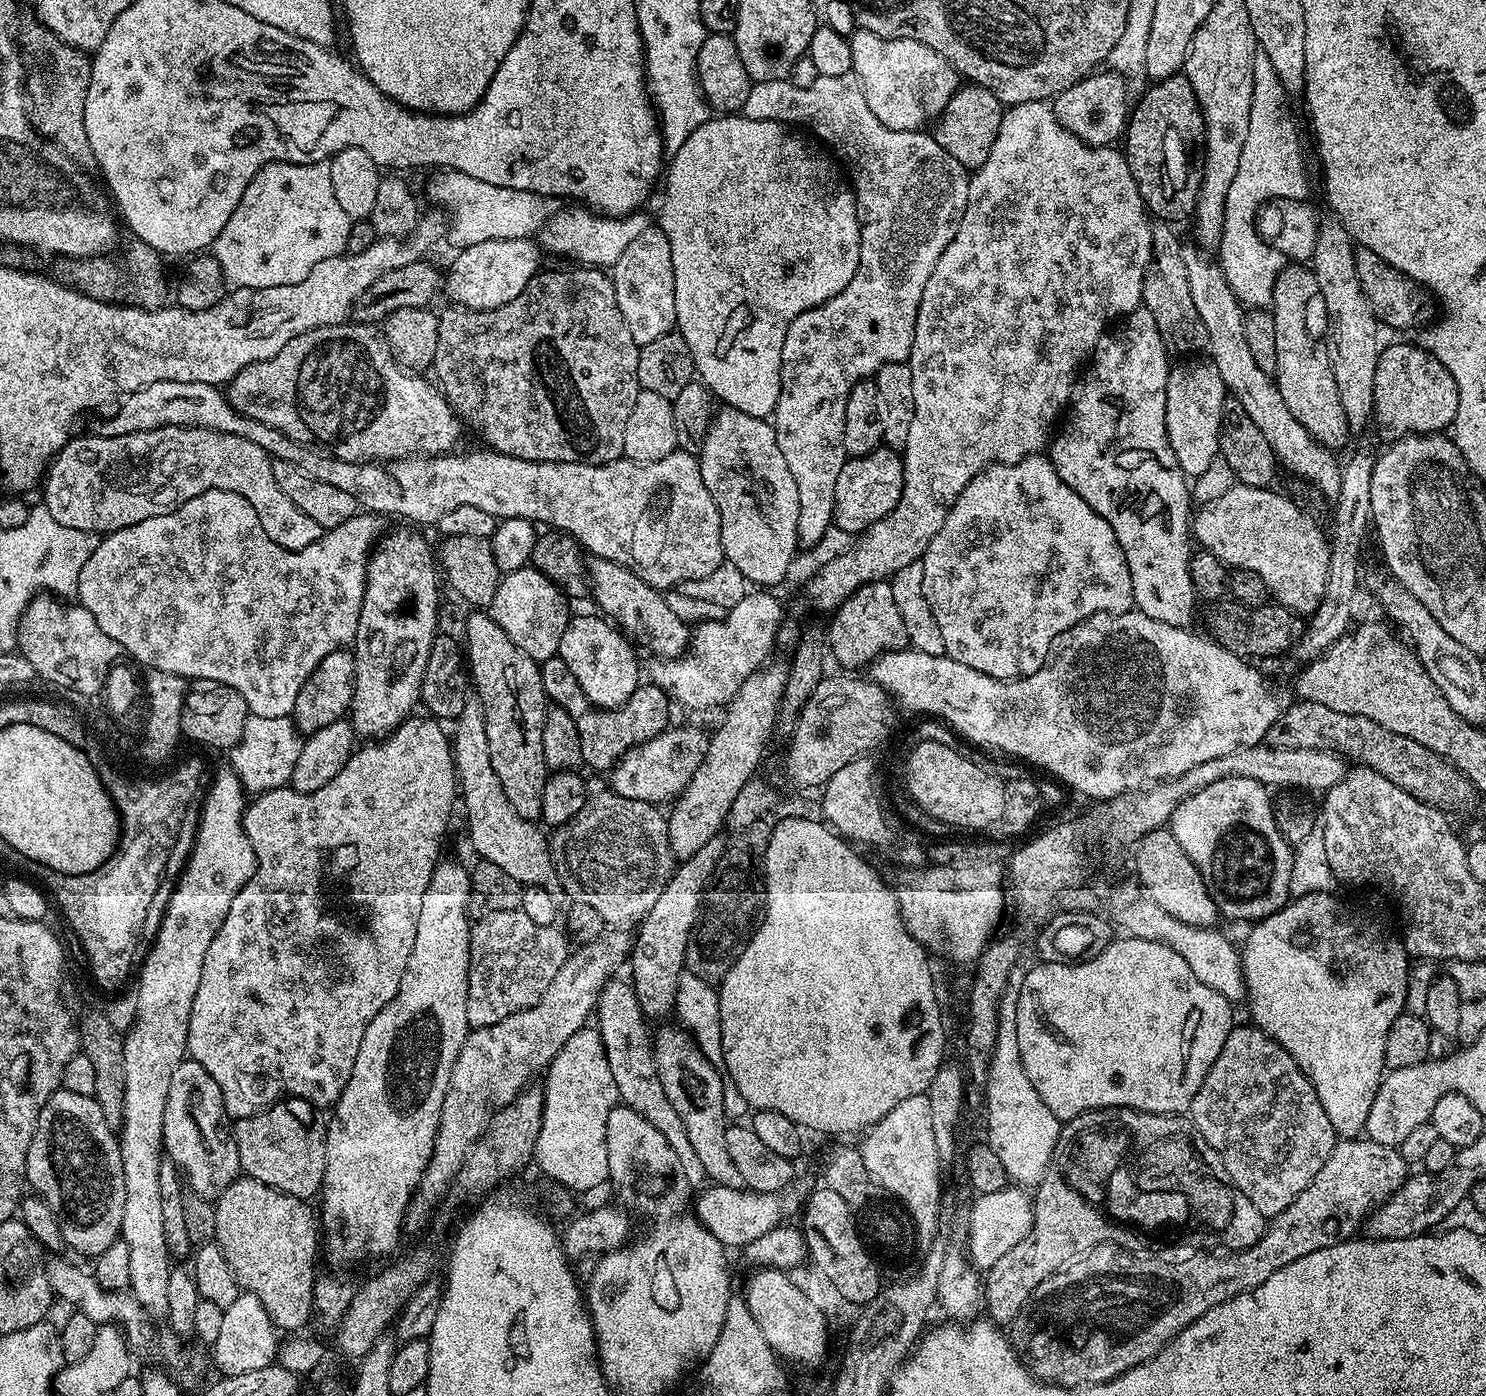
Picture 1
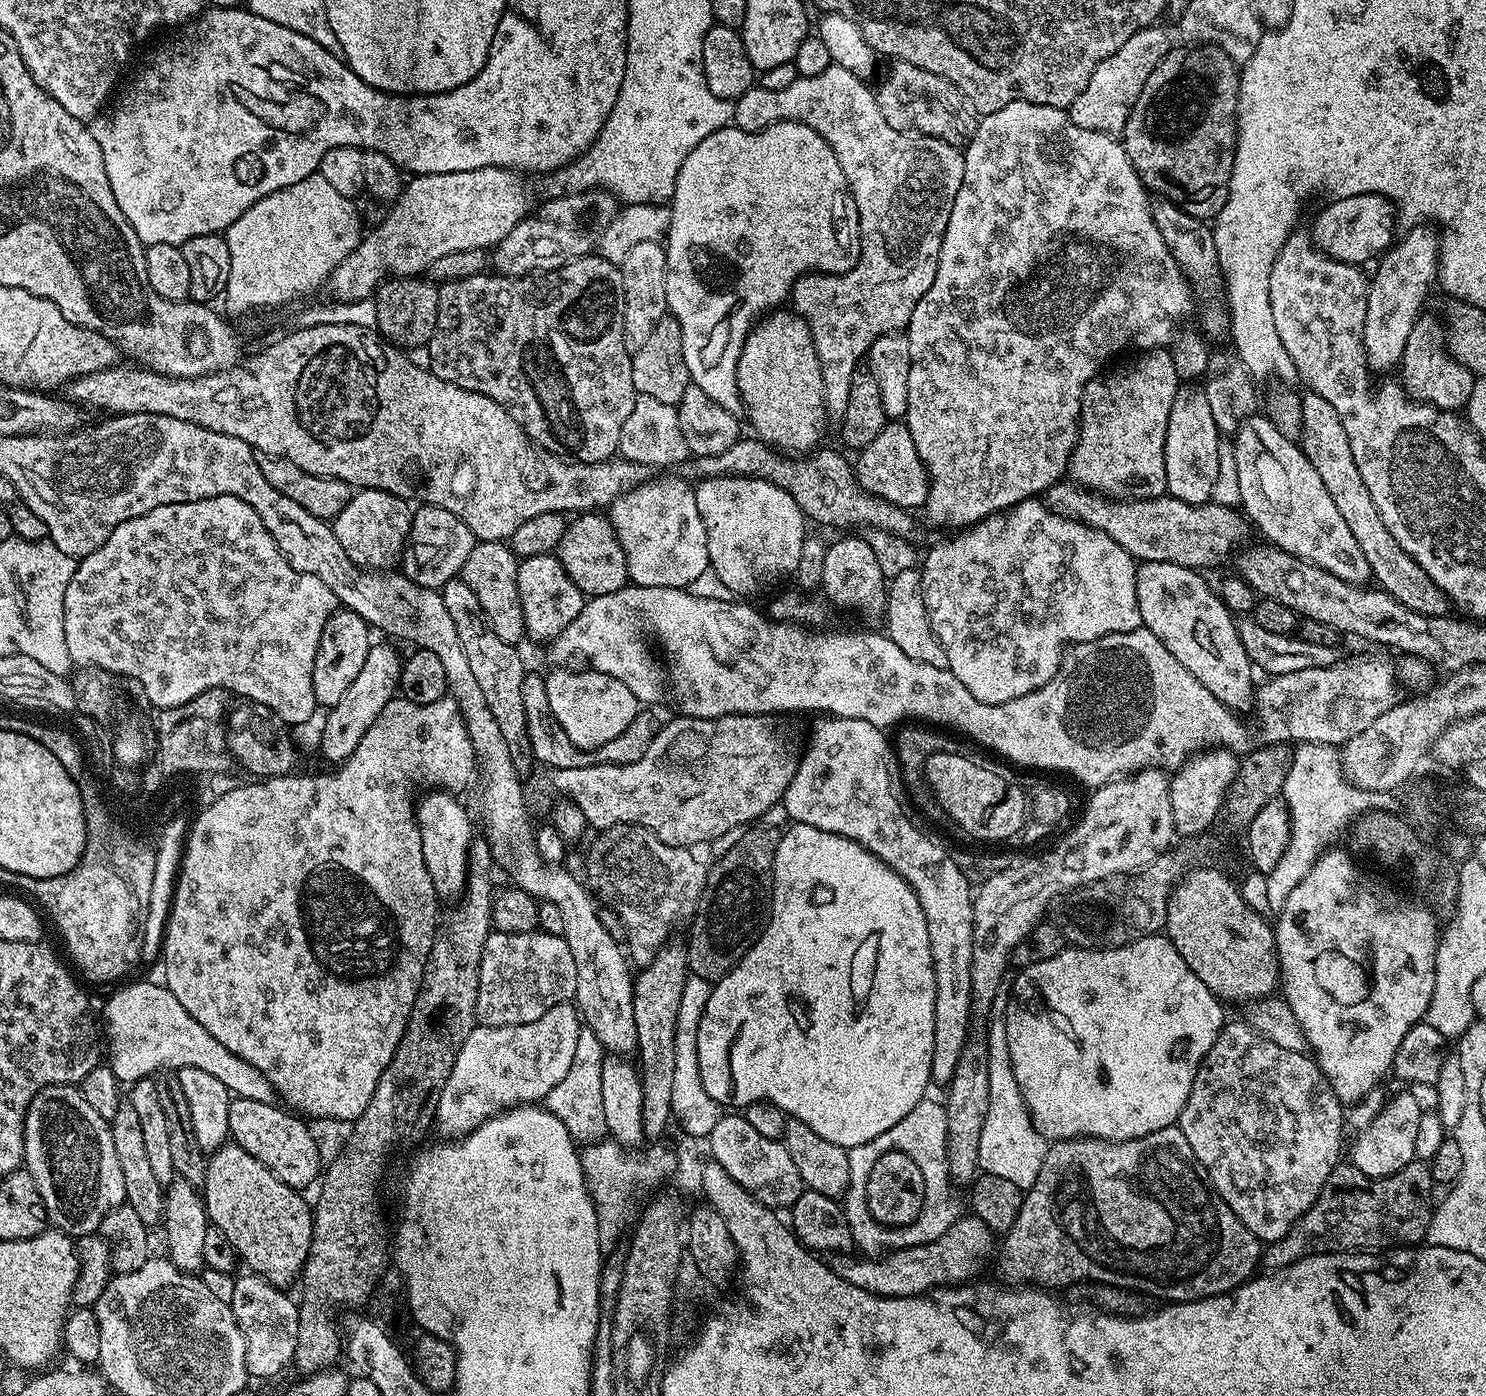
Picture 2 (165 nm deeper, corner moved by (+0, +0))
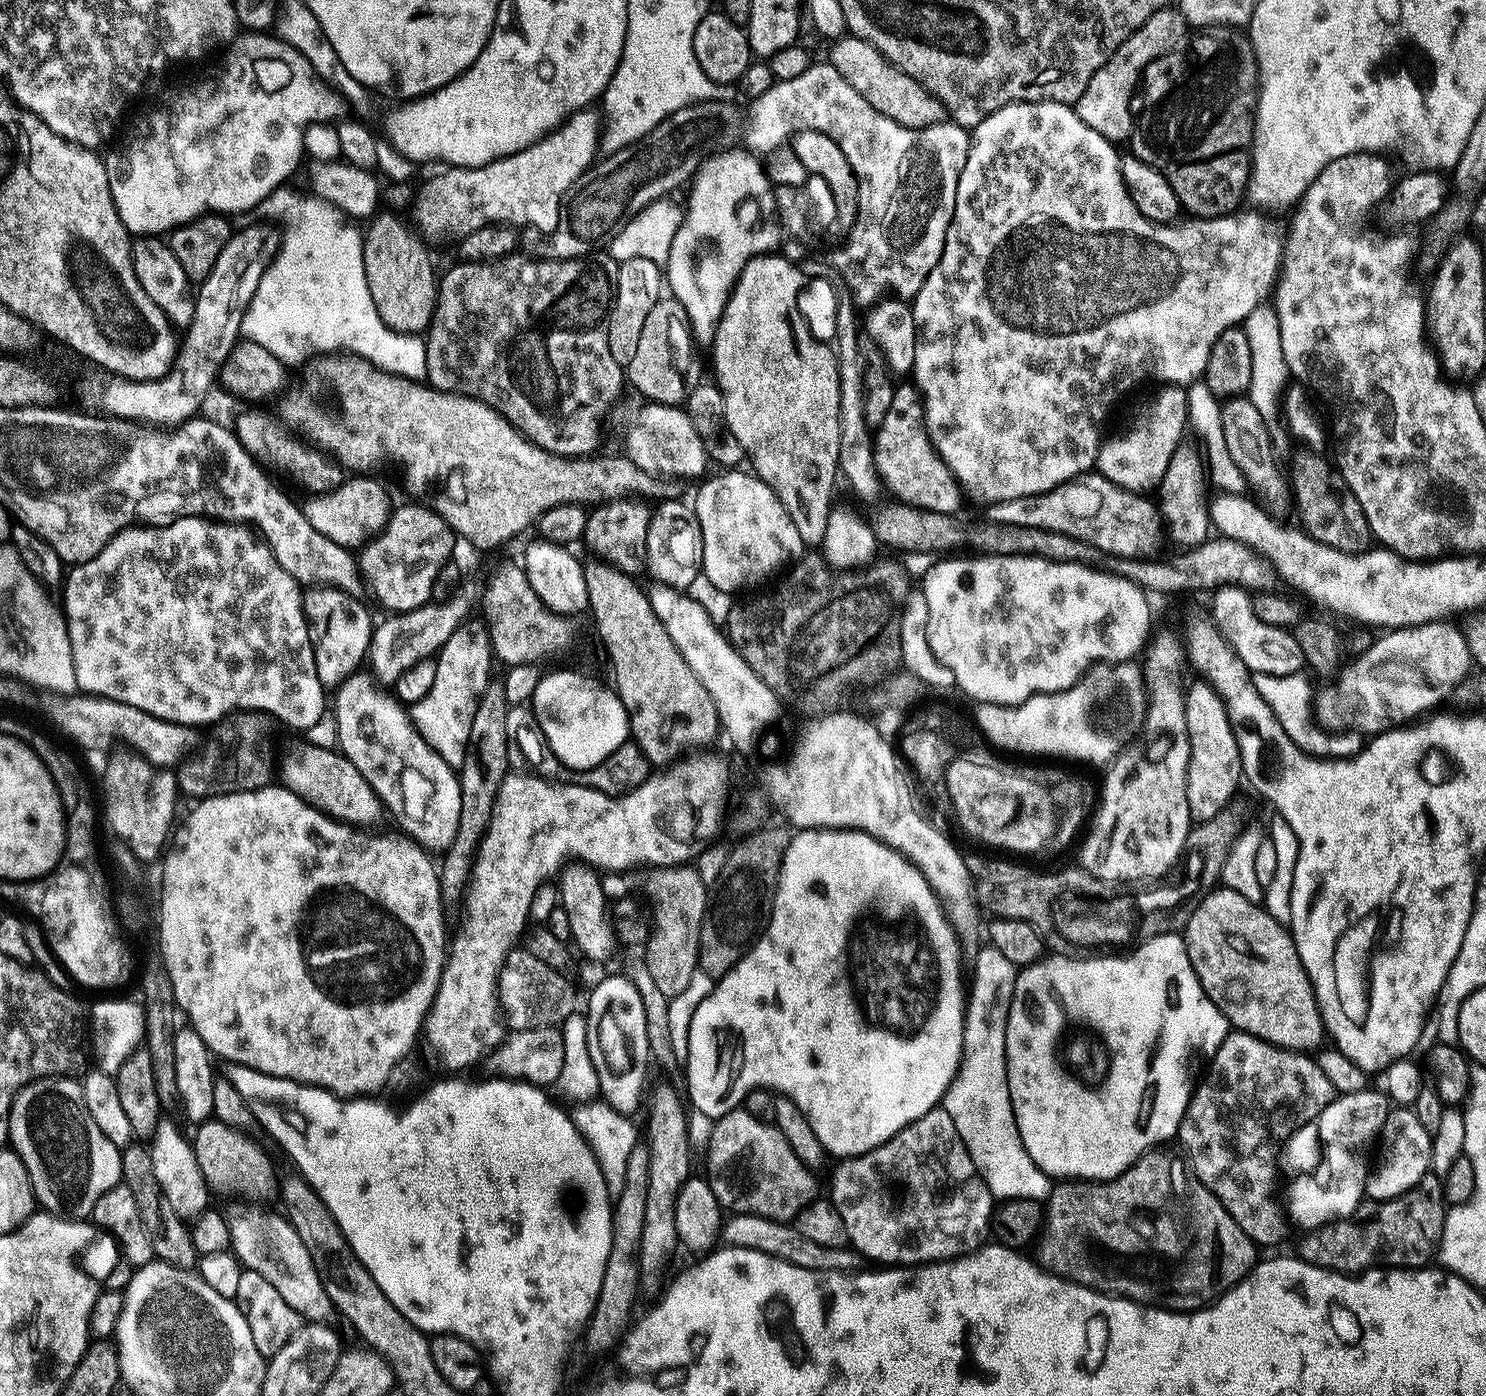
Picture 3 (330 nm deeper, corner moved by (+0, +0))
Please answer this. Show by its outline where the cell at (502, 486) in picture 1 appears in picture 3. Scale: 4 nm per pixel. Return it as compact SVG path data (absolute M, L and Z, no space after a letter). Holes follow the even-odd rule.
M677 498L655 505L650 530L646 534L646 572L657 584L686 590L702 572L702 530L695 511L682 501Z

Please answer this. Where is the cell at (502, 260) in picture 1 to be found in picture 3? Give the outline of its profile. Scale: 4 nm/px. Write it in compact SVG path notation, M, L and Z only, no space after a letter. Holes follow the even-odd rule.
M699 100L670 114L636 144L607 153L605 160L597 159L564 196L554 231L544 235L536 228L523 229L523 239L532 240L531 255L542 260L569 260L597 251L609 237L618 234L638 210L655 200L671 197L675 188L684 183L685 187L695 177L705 160L735 149L739 140L741 143L746 120L743 115L740 117L736 106L730 100Z

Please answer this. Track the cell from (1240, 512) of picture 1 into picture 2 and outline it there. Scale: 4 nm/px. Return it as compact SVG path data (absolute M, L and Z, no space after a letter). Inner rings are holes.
M1061 482L1048 489L1046 503L1059 516L1110 534L1137 562L1174 562L1197 570L1216 568L1227 560L1229 563L1233 553L1245 543L1244 535L1249 528L1236 508L1221 504L1191 504L1167 494L1150 500L1117 500L1071 482Z

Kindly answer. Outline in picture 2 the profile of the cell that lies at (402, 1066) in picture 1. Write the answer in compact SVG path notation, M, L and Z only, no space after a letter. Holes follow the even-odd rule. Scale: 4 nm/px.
M428 790L424 797L415 801L416 821L422 834L422 858L426 858L426 870L434 882L437 897L459 897L468 883L468 848L472 845L472 820L459 804L453 793Z

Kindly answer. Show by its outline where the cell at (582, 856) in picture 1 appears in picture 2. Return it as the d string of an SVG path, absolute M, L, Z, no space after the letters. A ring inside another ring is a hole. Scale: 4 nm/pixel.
M616 824L597 836L600 837L588 852L587 883L599 903L613 908L622 918L628 934L627 955L637 969L643 970L669 943L672 927L695 913L704 893L708 868L692 848L670 846L641 824Z

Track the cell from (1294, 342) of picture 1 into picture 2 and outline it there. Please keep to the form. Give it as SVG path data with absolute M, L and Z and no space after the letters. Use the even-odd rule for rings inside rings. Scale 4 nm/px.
M1308 390L1305 393L1300 401L1304 432L1299 438L1299 446L1306 458L1310 458L1314 470L1318 470L1330 499L1334 506L1338 506L1346 526L1350 526L1350 534L1354 534L1366 562L1370 562L1372 580L1395 600L1402 602L1402 606L1418 614L1449 615L1448 595L1434 586L1430 574L1426 574L1426 570L1422 570L1422 566L1418 566L1418 562L1414 562L1414 558L1410 558L1410 554L1398 546L1394 534L1386 530L1386 522L1382 522L1382 514L1378 514L1378 506L1374 506L1374 498L1370 498L1370 490L1366 490L1366 482L1362 482L1362 474L1358 474L1358 466L1354 466L1350 438L1346 438L1346 430L1342 430L1342 422L1338 422L1334 406L1330 406L1330 402L1326 402L1326 398L1317 392Z

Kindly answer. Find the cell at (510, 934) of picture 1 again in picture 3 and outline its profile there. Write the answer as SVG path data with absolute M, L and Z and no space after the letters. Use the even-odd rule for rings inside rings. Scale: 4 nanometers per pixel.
M517 946L506 958L500 971L500 1006L507 1027L514 1032L550 1028L563 1024L572 1012L577 1011L576 992L564 972L554 970L534 958L527 947Z

